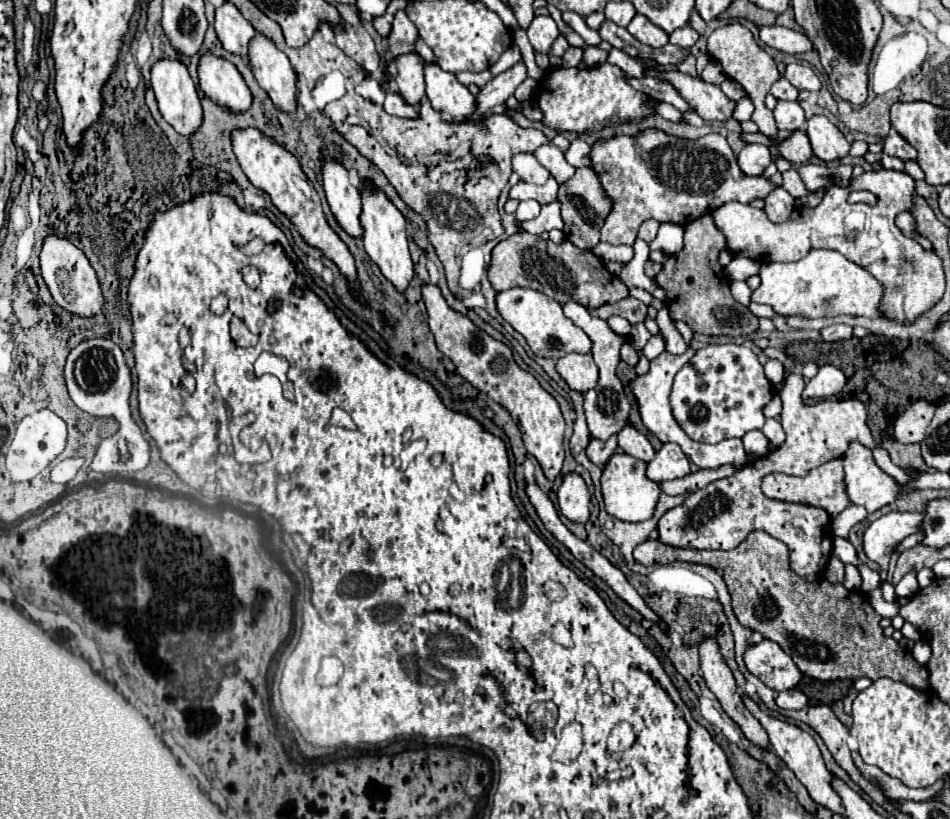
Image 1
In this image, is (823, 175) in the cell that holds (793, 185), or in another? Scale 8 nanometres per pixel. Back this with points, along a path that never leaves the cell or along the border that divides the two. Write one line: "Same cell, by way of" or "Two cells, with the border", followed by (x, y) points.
Two cells, with the border (797, 166), (799, 176), (801, 177), (801, 180), (803, 181), (805, 188), (807, 188), (807, 190), (810, 193)

